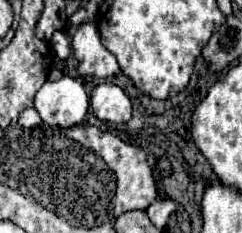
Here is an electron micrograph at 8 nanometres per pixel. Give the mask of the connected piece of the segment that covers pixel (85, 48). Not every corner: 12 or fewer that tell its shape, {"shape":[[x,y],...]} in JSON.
{"shape":[[94,23],[72,35],[72,51],[86,75],[114,77],[118,59],[102,45]]}

